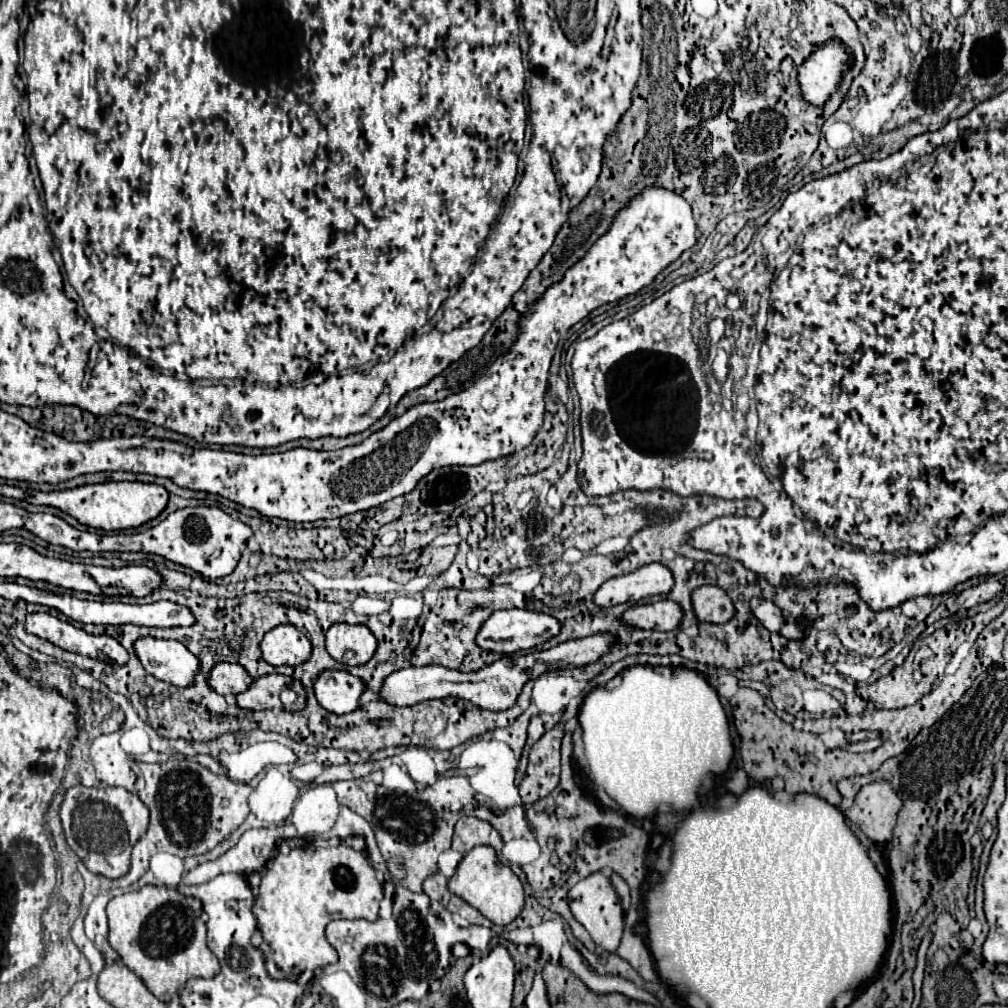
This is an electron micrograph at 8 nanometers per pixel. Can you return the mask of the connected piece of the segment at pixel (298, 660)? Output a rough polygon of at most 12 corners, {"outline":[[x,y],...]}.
{"outline":[[295,626],[265,634],[261,654],[271,666],[309,660],[311,642]]}

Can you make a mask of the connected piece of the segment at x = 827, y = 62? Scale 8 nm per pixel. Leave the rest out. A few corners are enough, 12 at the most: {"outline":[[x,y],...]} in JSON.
{"outline":[[827,42],[799,68],[803,98],[823,104],[849,54]]}

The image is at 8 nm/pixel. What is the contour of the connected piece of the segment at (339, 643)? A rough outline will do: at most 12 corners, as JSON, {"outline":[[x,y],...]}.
{"outline":[[333,624],[327,652],[347,666],[369,662],[375,636],[363,624]]}

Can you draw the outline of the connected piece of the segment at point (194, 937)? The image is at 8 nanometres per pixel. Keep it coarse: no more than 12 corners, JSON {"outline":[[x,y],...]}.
{"outline":[[197,898],[107,904],[111,948],[161,1002],[215,978]]}

